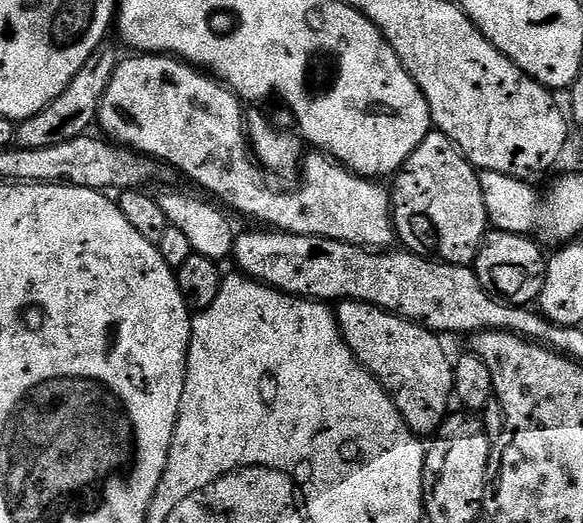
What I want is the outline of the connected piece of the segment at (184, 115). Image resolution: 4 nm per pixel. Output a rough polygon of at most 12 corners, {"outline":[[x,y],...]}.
{"outline":[[170,55],[120,62],[108,140],[276,232],[387,249],[382,182],[322,153],[286,195],[235,92]]}

